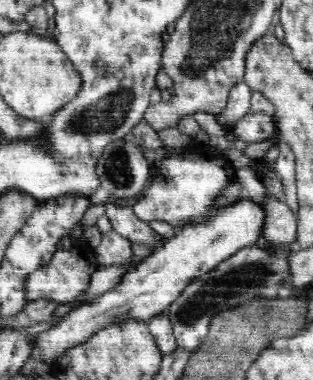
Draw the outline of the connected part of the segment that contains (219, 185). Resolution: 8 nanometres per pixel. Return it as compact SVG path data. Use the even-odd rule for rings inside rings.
M200 146L198 148L198 156L188 156L188 150L184 150L182 154L174 154L172 158L166 158L156 170L156 176L153 178L151 185L143 190L142 197L132 206L134 215L140 220L150 223L151 221L164 222L176 228L186 227L193 220L201 220L202 216L210 215L216 200L226 192L226 182L230 176L230 164L224 160L222 151L212 148L208 150L208 146Z

